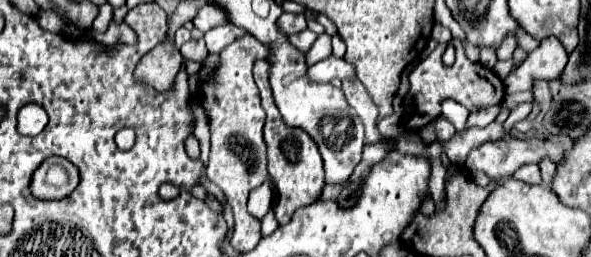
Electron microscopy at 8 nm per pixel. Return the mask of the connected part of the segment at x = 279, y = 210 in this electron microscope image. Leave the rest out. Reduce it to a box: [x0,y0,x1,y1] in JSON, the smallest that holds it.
[255,61,325,225]

